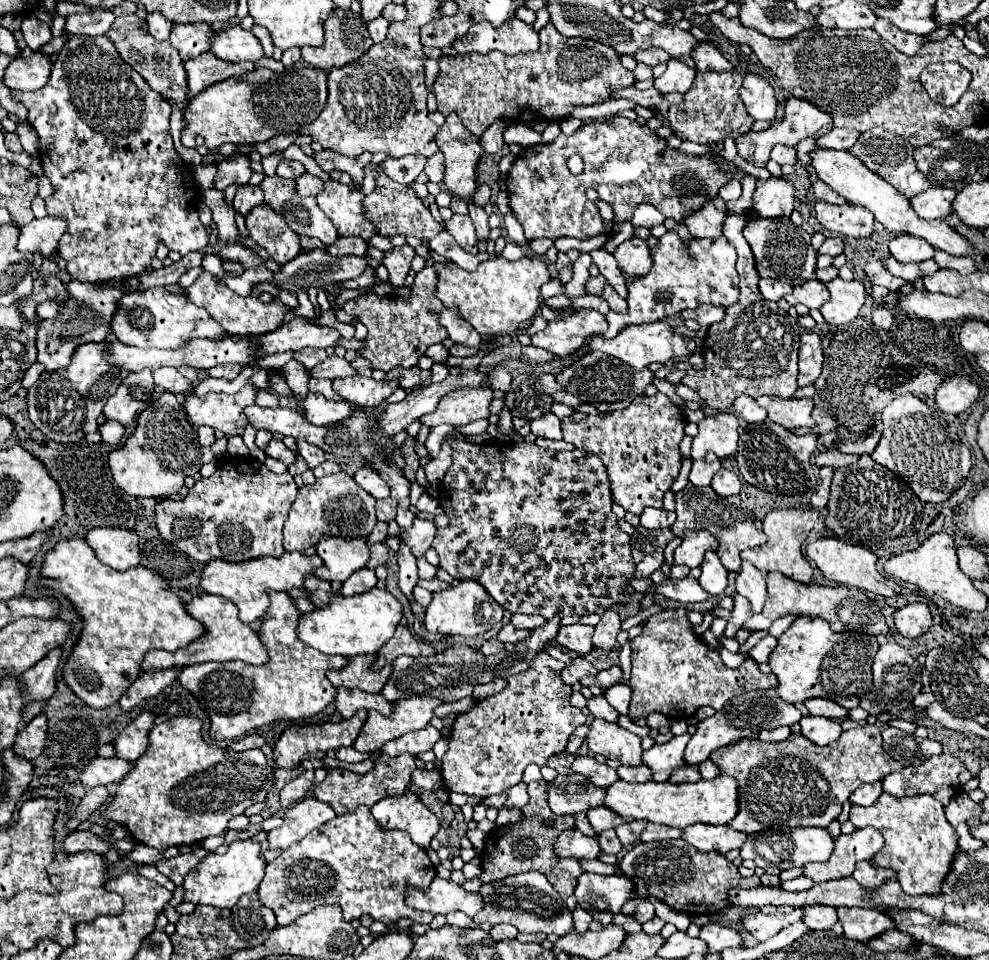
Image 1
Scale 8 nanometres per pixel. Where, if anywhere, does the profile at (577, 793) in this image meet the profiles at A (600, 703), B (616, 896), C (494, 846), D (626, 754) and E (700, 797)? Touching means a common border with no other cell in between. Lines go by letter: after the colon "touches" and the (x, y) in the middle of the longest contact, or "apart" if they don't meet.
A: apart
B: apart
C: touches (550, 807)
D: apart
E: touches (604, 796)

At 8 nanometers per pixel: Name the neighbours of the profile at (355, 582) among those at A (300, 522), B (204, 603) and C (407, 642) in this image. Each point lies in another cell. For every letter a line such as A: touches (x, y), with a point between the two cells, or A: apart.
A: apart
B: apart
C: apart

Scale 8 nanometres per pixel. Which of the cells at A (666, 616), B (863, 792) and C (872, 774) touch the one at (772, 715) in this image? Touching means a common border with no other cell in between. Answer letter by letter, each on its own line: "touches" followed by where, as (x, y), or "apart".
A: touches (744, 692)
B: apart
C: touches (731, 743)

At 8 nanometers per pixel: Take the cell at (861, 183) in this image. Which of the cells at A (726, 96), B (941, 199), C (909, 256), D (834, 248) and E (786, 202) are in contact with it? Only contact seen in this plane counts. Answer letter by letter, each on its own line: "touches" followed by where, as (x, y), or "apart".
A: apart
B: touches (920, 216)
C: touches (918, 237)
D: apart
E: apart

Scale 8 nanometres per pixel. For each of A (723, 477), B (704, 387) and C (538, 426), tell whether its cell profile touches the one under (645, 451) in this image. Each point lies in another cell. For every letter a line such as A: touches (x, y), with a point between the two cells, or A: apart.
A: apart
B: apart
C: touches (561, 430)

